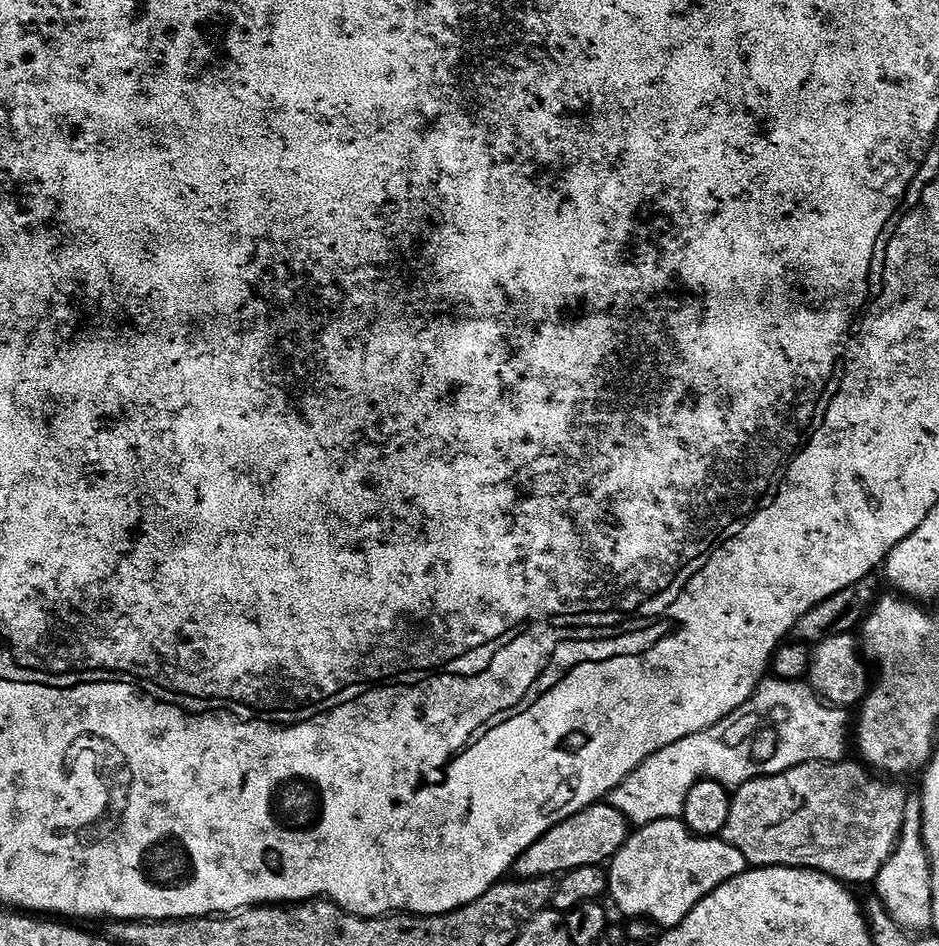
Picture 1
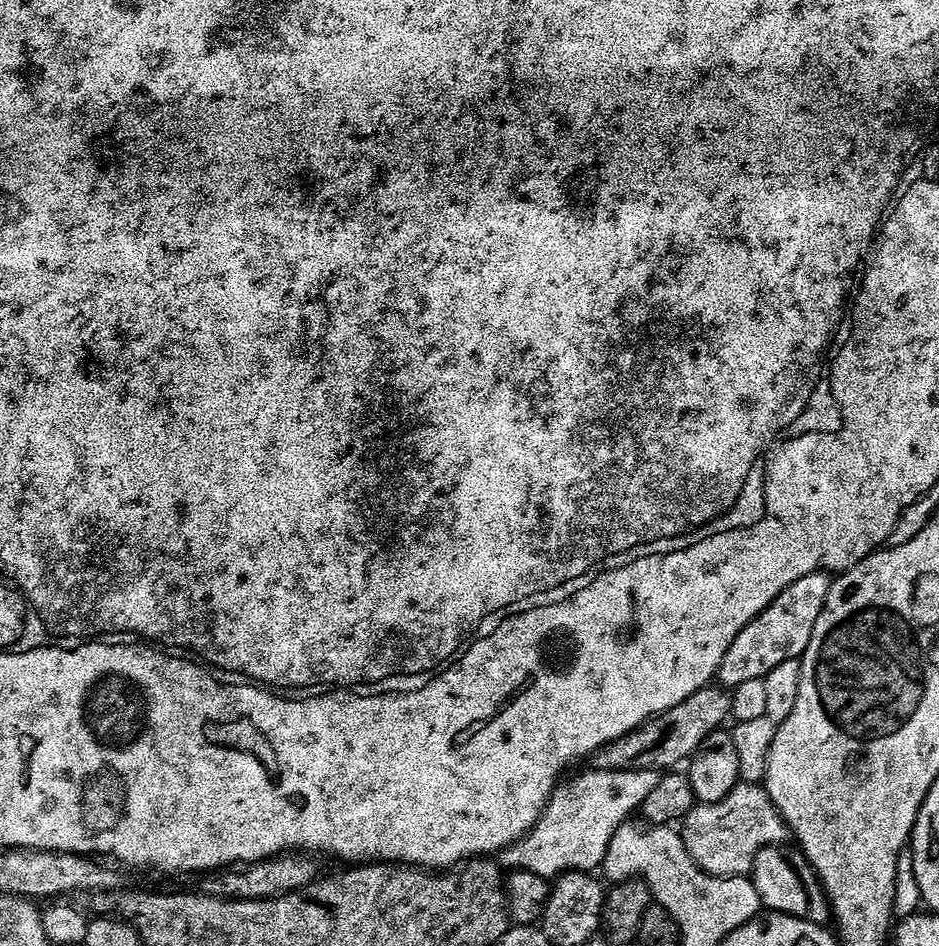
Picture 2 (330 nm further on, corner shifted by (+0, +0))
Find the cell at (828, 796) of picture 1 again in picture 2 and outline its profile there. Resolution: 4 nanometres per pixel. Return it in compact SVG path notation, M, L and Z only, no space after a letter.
M741 782L722 802L697 803L682 821L682 835L692 863L704 872L712 876L748 876L757 854L771 844L784 844L790 829L772 805L767 787Z

